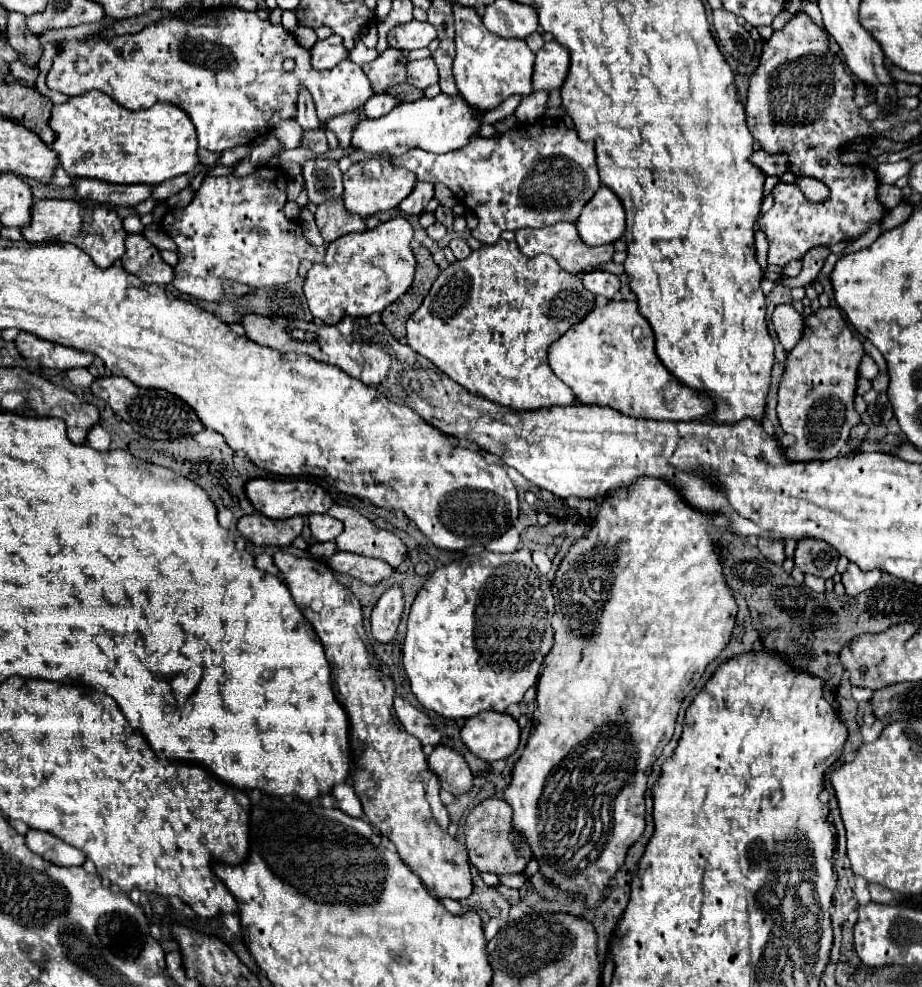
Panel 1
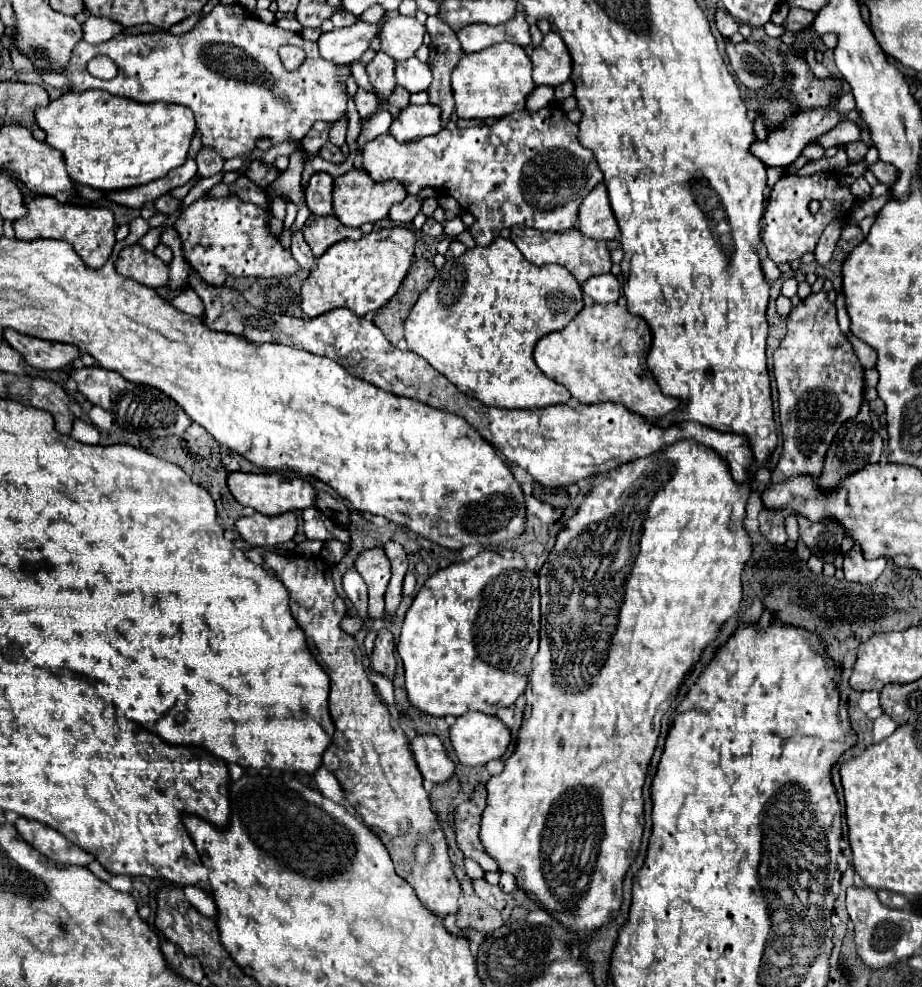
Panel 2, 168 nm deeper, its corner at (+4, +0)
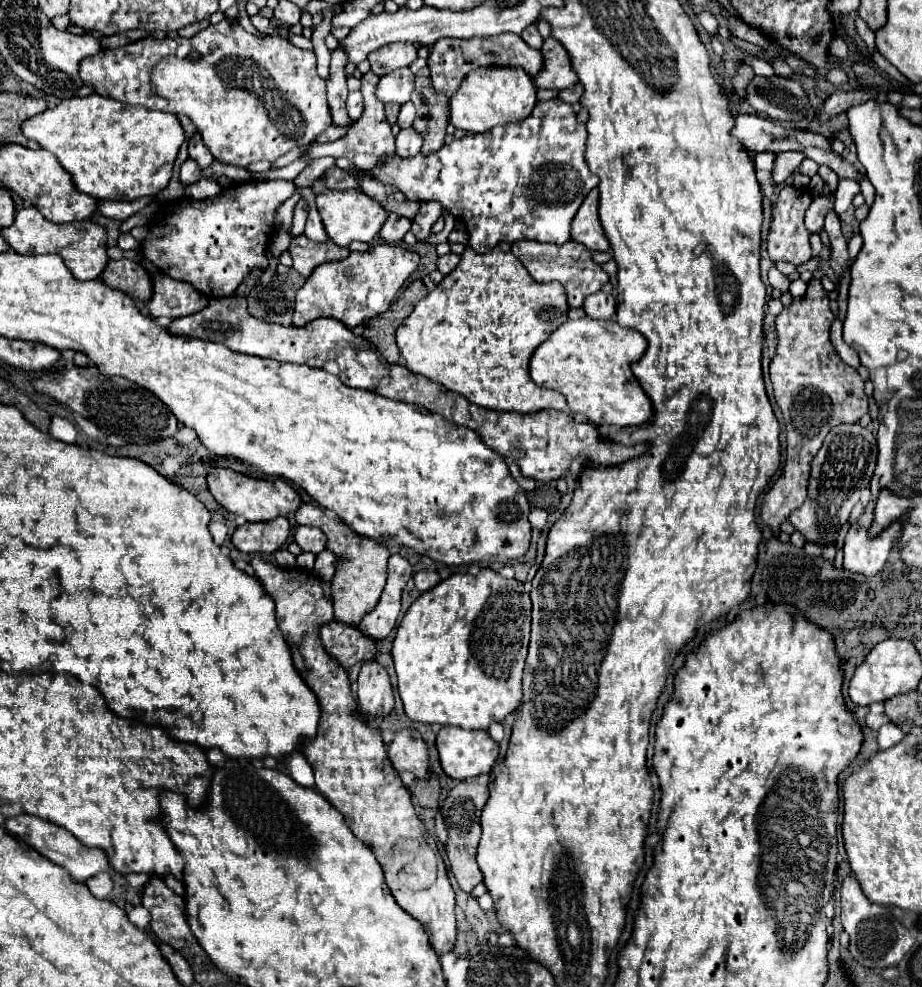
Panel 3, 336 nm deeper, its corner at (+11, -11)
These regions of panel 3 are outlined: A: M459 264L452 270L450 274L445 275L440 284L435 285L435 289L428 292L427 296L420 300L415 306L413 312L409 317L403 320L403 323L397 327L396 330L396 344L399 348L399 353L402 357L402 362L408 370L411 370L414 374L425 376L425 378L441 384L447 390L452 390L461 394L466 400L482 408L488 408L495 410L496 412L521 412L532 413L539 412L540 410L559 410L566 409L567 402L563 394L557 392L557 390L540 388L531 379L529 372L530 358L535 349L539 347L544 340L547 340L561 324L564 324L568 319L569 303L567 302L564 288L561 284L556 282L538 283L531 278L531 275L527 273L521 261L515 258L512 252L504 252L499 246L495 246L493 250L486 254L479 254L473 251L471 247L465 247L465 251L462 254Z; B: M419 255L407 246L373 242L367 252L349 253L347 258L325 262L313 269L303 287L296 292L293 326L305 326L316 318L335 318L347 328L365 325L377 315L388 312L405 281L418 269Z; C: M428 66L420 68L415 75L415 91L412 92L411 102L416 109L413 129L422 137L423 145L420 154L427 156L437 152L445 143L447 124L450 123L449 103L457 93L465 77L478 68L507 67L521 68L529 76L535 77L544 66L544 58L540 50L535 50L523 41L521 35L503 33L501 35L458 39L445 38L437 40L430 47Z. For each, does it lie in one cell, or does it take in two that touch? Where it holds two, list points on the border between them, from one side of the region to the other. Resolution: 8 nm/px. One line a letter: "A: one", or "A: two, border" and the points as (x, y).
A: one
B: one
C: two, border (428, 66), (432, 87), (449, 101)

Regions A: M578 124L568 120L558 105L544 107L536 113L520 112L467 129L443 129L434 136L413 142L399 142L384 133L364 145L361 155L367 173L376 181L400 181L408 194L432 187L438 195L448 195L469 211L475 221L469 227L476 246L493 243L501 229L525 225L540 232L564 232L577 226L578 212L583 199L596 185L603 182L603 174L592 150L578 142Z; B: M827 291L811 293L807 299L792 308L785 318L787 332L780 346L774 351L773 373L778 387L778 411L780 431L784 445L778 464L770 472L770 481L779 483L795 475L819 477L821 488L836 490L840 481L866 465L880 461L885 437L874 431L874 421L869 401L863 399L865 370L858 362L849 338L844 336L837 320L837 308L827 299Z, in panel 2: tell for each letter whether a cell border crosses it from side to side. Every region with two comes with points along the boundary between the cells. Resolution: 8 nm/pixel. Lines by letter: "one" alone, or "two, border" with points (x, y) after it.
A: one
B: two, border (863, 399), (856, 414), (837, 429), (833, 441), (824, 453), (819, 476)

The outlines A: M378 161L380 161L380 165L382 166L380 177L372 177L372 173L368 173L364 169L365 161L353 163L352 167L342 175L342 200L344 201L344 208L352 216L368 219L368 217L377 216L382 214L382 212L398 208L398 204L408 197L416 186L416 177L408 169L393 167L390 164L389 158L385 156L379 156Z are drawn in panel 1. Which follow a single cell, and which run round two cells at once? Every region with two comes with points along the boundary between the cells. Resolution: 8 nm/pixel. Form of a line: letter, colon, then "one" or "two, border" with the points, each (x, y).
A: one

